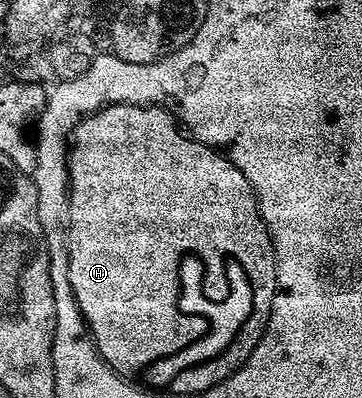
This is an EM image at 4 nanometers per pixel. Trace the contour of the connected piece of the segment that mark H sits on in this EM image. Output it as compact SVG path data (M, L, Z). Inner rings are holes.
M120 102L108 104L101 110L87 115L75 128L73 135L73 149L67 159L67 177L69 179L69 197L71 207L65 219L67 223L67 251L69 252L69 284L73 284L73 296L77 300L79 310L83 313L86 329L89 331L99 355L113 367L118 374L135 376L138 372L146 371L147 367L158 358L163 358L173 352L181 352L189 344L202 338L211 326L201 322L201 312L190 310L187 314L179 313L179 297L177 297L177 260L183 250L197 250L205 256L207 264L211 266L211 242L219 242L225 250L235 250L241 260L255 258L257 264L269 272L275 272L275 258L269 258L269 250L275 250L271 243L271 233L263 223L259 211L259 202L251 190L249 180L232 163L226 154L213 146L207 146L194 136L188 136L181 129L176 115L159 104L136 104L133 102ZM147 144L159 144L157 154L149 152Z

